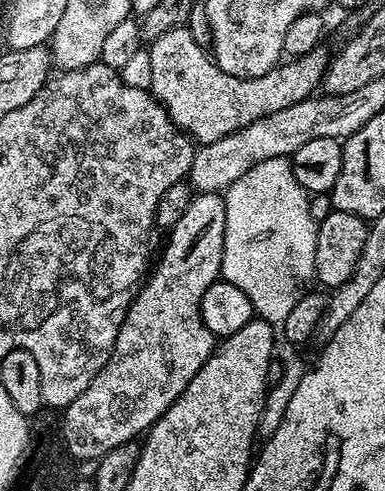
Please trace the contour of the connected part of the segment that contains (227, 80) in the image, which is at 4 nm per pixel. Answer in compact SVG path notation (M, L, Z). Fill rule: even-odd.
M187 26L170 28L170 32L162 32L147 47L151 61L151 89L152 97L157 98L166 108L168 118L177 128L187 134L193 143L200 146L208 145L212 141L222 140L239 129L246 128L272 112L281 111L292 104L313 97L321 89L324 73L328 71L330 54L321 48L314 52L306 52L306 56L281 61L273 70L257 78L239 78L224 72L210 57L209 51L198 46Z

